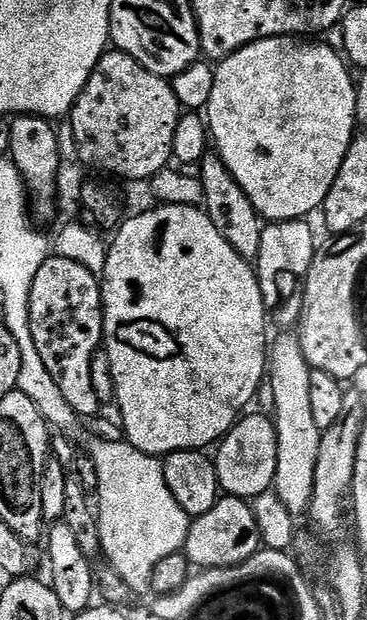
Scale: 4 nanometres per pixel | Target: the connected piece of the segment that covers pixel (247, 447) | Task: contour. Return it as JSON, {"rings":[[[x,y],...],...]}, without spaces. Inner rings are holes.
{"rings":[[[246,414],[220,440],[214,463],[222,492],[229,497],[251,501],[274,486],[277,467],[277,435],[274,420],[267,414]]]}

